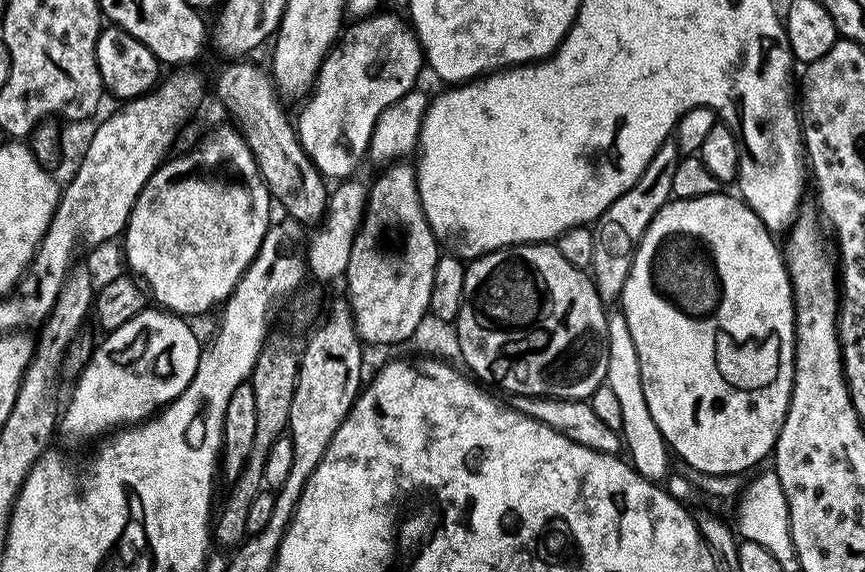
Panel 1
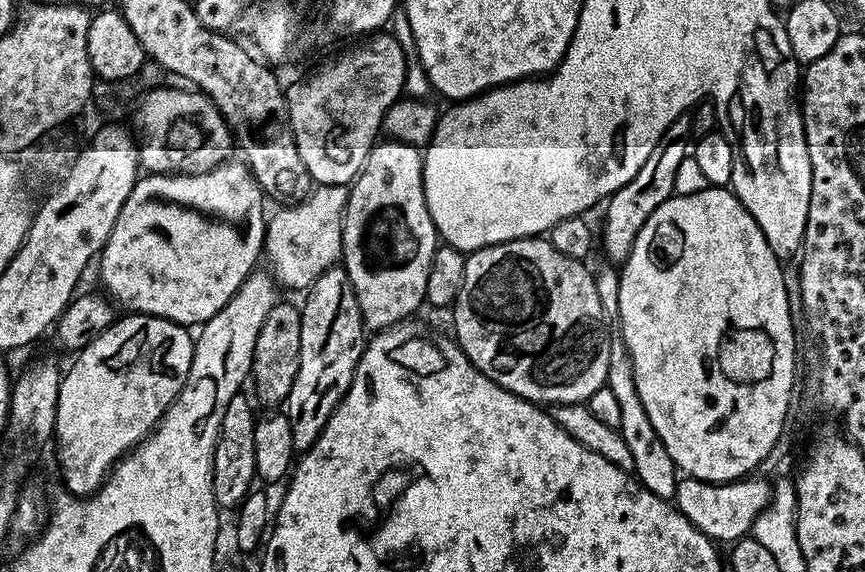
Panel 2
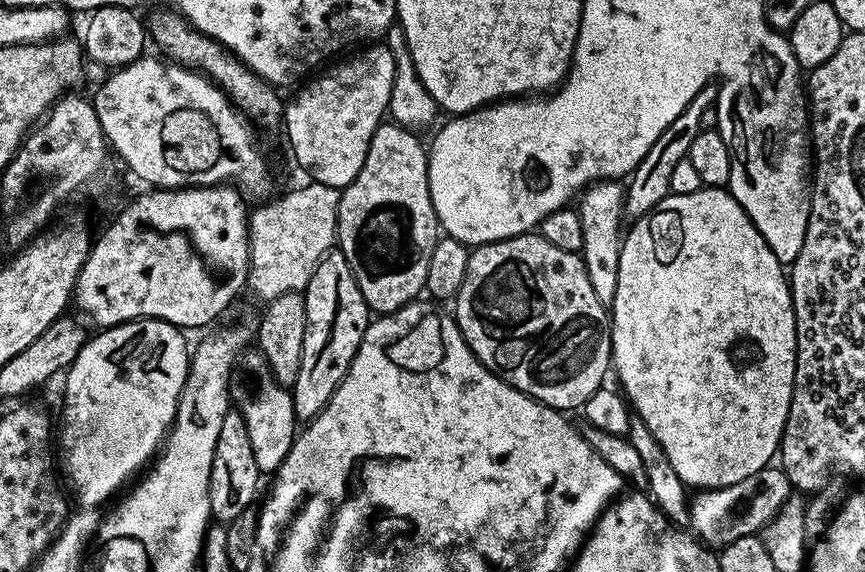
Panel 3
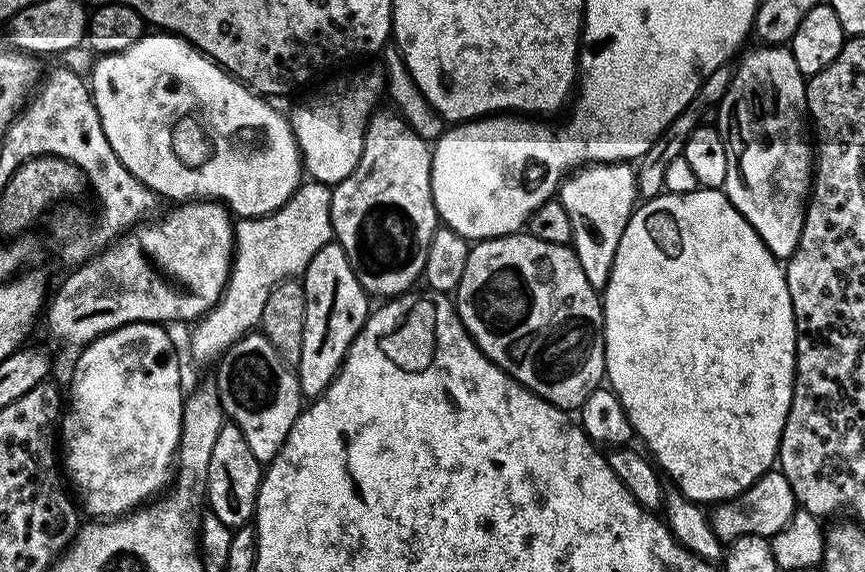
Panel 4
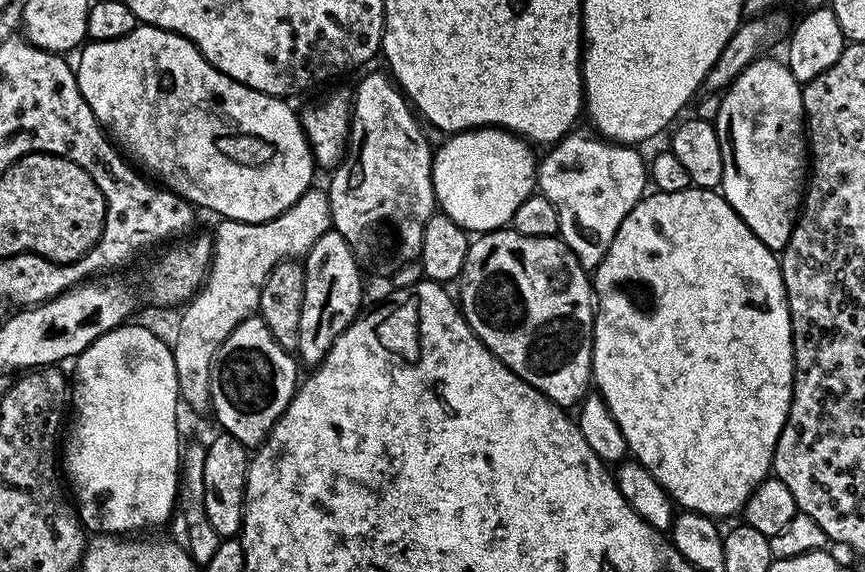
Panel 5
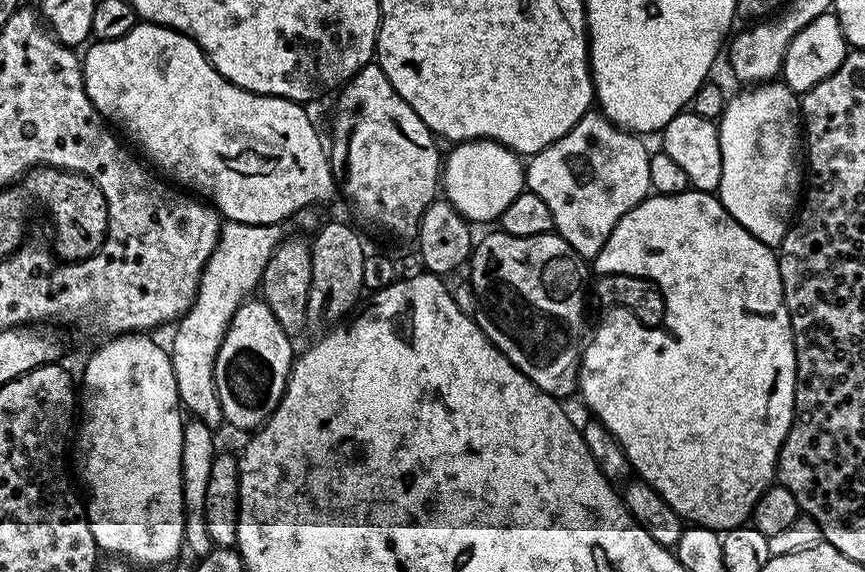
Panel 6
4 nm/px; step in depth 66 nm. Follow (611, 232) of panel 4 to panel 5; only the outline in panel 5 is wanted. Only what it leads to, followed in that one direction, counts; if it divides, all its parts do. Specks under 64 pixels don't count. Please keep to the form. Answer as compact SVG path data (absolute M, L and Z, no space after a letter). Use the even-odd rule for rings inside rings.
M576 130L569 133L553 145L537 167L537 187L539 193L554 204L558 210L560 238L579 259L585 271L594 272L606 256L606 251L617 234L618 226L625 220L626 214L643 199L648 186L648 166L646 160L637 153L635 147L613 144L596 137L593 133Z

